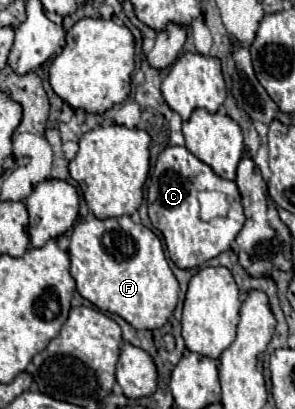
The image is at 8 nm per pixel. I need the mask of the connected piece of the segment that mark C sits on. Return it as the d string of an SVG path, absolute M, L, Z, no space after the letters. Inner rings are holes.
M166 147L150 175L150 187L148 187L148 215L150 221L160 233L164 235L170 259L180 267L180 269L192 269L200 267L208 259L220 255L222 251L230 249L234 245L234 239L238 231L244 225L244 209L242 209L242 199L236 181L224 179L214 173L212 167L208 167L204 161L194 157L186 147ZM198 191L218 191L228 195L230 207L224 215L202 223L198 217L200 205L196 199Z

